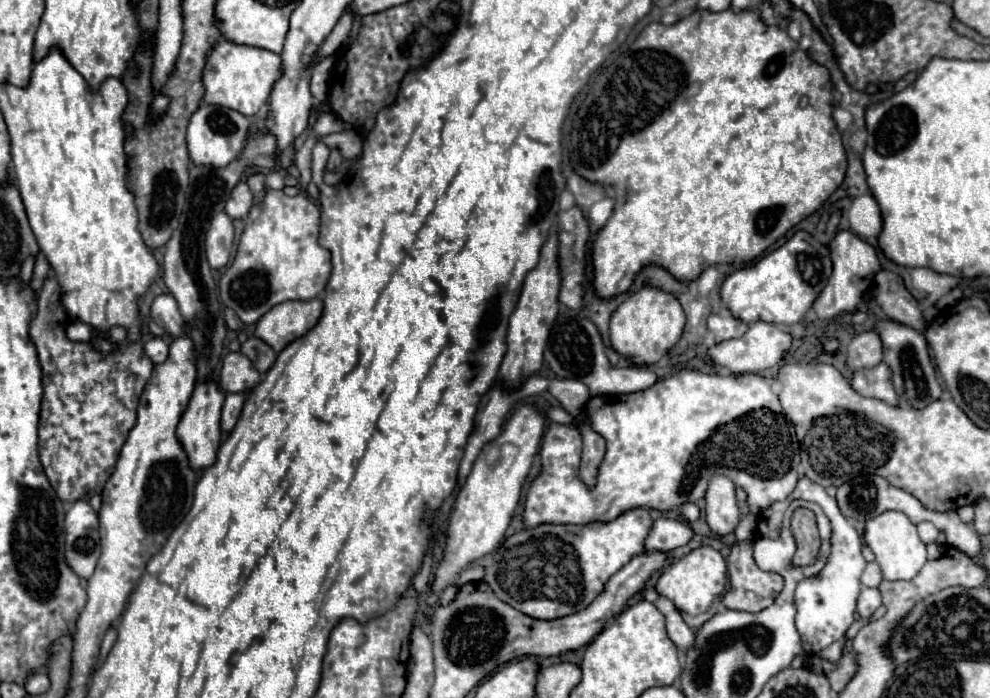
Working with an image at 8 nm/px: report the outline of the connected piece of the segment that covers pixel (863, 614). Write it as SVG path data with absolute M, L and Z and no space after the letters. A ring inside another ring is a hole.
M862 588L860 590L860 596L858 596L858 606L856 606L856 610L858 610L858 614L860 614L860 618L870 618L874 612L876 612L876 608L882 604L882 598L880 598L880 592L878 592L878 588Z

